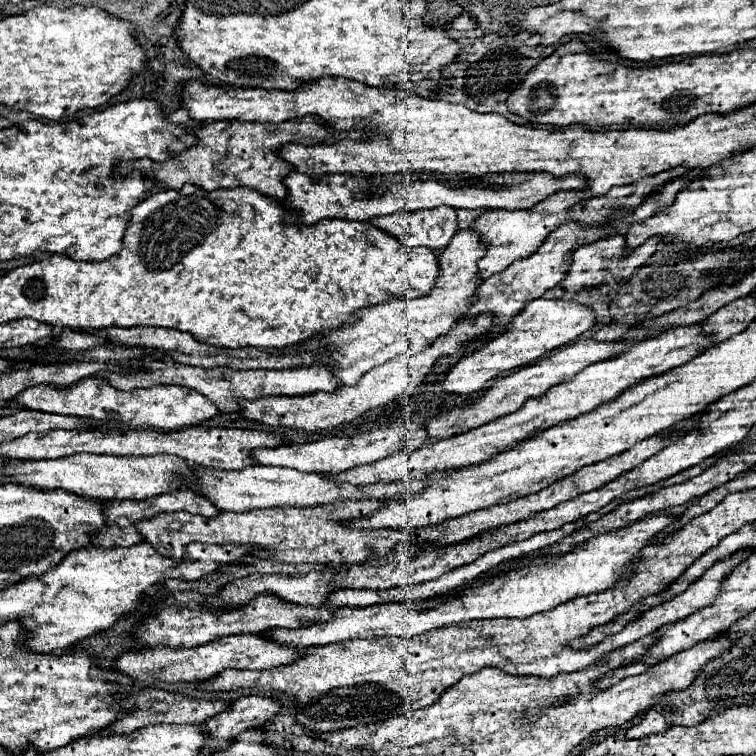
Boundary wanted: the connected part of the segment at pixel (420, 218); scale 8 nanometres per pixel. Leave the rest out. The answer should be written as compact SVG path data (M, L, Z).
M446 205L374 217L370 223L400 239L404 247L430 247L434 251L442 251L458 231L456 209Z

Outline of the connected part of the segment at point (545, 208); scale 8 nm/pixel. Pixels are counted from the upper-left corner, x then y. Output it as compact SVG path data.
M554 193L554 197L548 197L546 201L540 201L538 205L534 205L532 209L526 211L506 211L506 209L488 209L486 213L482 213L472 229L480 235L480 241L486 245L486 255L482 257L480 265L478 265L478 275L482 279L488 279L500 271L504 271L510 263L530 257L546 239L546 235L550 231L554 231L556 227L568 223L566 221L566 213L570 213L570 209L584 199L584 193Z

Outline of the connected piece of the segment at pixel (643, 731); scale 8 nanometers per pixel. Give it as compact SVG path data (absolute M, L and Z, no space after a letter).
M648 709L644 713L642 721L638 721L632 727L626 729L626 737L628 739L640 739L640 737L646 737L646 735L652 735L652 733L664 733L666 729L668 729L666 719L656 709Z

